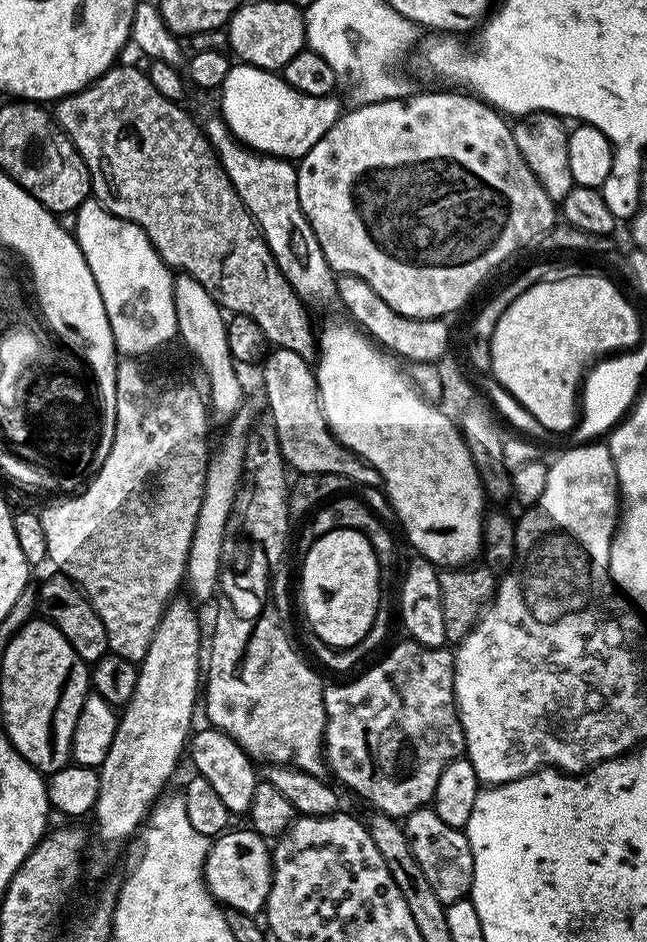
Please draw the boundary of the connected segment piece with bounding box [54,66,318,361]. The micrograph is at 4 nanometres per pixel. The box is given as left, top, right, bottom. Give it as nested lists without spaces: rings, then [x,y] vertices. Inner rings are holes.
[[[113,66],[81,92],[55,101],[56,125],[72,139],[92,179],[91,195],[106,211],[136,223],[165,264],[177,273],[194,278],[206,286],[206,294],[218,302],[225,313],[245,315],[258,324],[269,345],[294,350],[311,361],[318,352],[318,332],[312,329],[305,301],[286,282],[278,262],[270,254],[255,220],[238,198],[226,170],[216,157],[203,127],[187,112],[183,103],[165,98],[154,90],[147,71]]]

